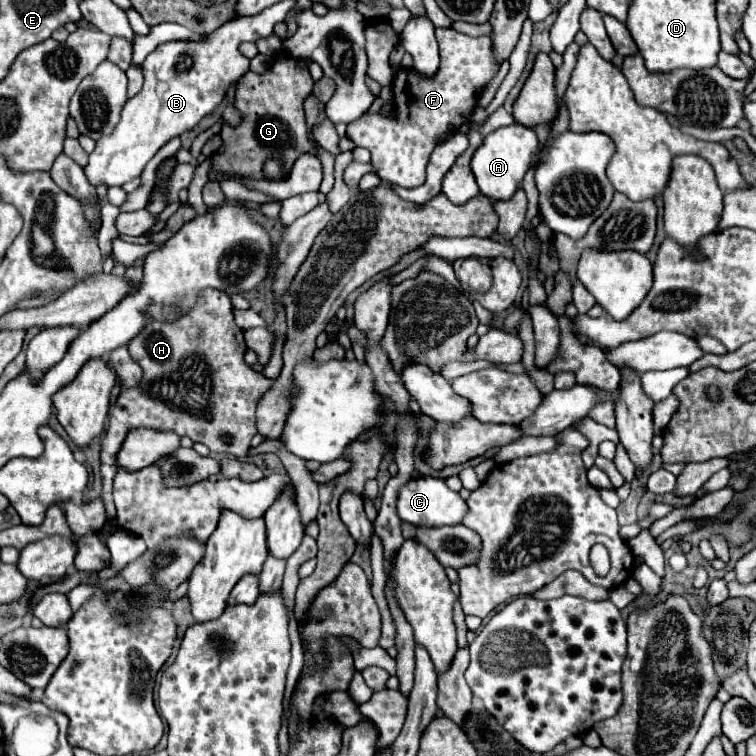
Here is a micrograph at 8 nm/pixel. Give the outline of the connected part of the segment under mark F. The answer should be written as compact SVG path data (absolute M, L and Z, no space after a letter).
M437 28L435 32L437 32L439 50L441 50L441 68L439 68L437 76L425 80L413 70L399 70L395 84L393 84L397 116L383 118L383 116L375 116L375 114L363 114L361 118L347 124L347 136L357 146L363 146L371 152L371 164L379 172L379 178L385 182L393 182L397 186L403 186L403 188L417 188L425 182L425 166L427 166L429 156L433 152L437 136L445 134L449 130L457 130L465 120L471 118L483 86L499 72L489 36L471 38L467 34L459 34L453 28Z

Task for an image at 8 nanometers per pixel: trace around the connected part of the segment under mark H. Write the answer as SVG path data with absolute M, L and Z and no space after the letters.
M205 290L205 294L201 294L201 298L197 298L197 306L193 306L193 310L189 310L189 314L185 314L185 318L177 318L177 322L149 322L149 326L145 326L145 330L141 330L141 334L137 334L137 338L133 338L133 342L129 342L129 354L131 358L143 368L143 378L139 382L139 386L135 388L129 388L129 390L121 390L117 402L115 402L115 408L109 412L109 426L107 426L107 438L103 440L103 448L101 448L101 476L103 476L103 492L101 492L101 498L105 502L105 510L107 510L107 522L115 520L117 512L115 512L115 506L113 506L113 496L111 496L111 486L113 486L113 478L115 478L115 472L117 472L117 450L121 448L121 442L125 440L127 432L133 430L133 428L157 428L157 430L173 430L177 432L179 436L189 436L193 442L201 442L205 444L211 452L217 452L217 454L233 454L237 458L245 456L249 446L251 446L251 438L257 434L257 428L255 428L255 408L257 408L257 402L261 400L261 396L265 394L265 390L271 386L271 380L265 378L263 374L251 370L251 366L245 364L243 360L243 354L245 354L245 340L243 340L243 330L235 324L233 320L233 314L231 314L233 306L231 306L231 300L227 294L221 294L221 290Z

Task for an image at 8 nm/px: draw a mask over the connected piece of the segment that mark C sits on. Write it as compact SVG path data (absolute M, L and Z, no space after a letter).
M423 476L423 478L413 478L405 486L401 486L397 494L397 516L403 522L415 524L415 526L445 526L445 524L459 524L463 516L467 514L467 504L465 500L447 488L447 484L439 478Z

